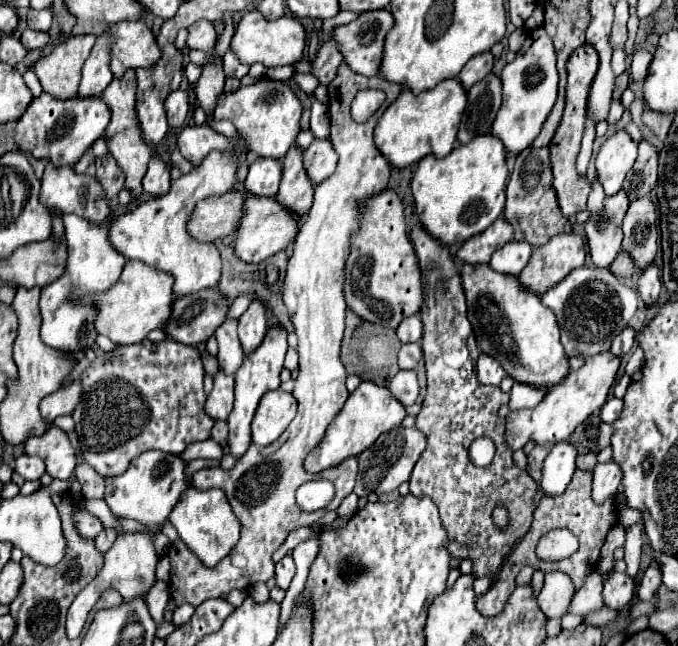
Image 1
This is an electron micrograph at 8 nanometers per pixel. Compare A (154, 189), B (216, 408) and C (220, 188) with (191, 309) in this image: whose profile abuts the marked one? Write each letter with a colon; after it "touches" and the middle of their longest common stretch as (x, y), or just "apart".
A: apart
B: apart
C: touches (197, 291)

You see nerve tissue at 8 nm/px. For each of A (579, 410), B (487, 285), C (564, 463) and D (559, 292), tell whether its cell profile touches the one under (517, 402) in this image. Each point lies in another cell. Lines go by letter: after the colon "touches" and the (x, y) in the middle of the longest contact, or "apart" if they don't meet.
A: touches (531, 407)
B: touches (531, 383)
C: apart
D: apart

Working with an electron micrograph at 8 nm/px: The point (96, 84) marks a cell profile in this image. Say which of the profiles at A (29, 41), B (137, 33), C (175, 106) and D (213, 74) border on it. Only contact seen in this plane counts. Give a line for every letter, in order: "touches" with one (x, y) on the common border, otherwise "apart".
A: apart
B: touches (112, 52)
C: apart
D: apart

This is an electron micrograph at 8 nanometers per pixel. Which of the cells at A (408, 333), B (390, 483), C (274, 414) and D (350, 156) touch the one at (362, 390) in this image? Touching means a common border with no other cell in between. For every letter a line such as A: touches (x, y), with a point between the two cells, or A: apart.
A: apart
B: touches (379, 436)
C: apart
D: touches (323, 441)

